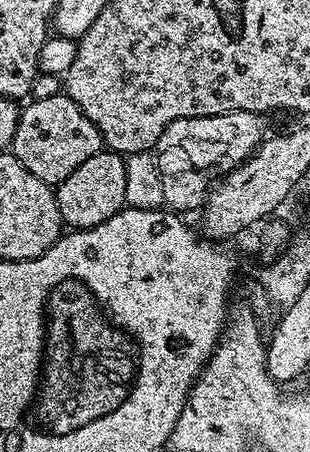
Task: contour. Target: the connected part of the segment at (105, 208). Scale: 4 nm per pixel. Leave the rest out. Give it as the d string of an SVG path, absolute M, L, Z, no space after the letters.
M104 150L93 154L69 174L55 188L57 206L61 210L61 218L68 229L78 230L101 226L113 214L122 212L126 205L126 159L120 153Z

